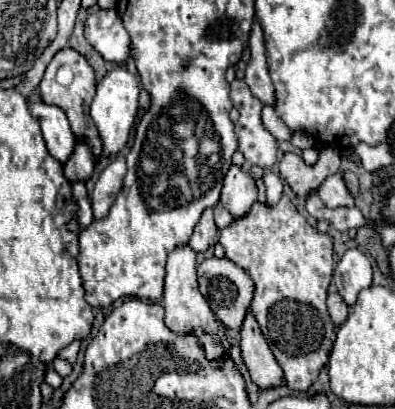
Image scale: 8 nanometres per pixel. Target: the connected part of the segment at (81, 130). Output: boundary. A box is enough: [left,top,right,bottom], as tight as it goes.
[38,49,104,161]

